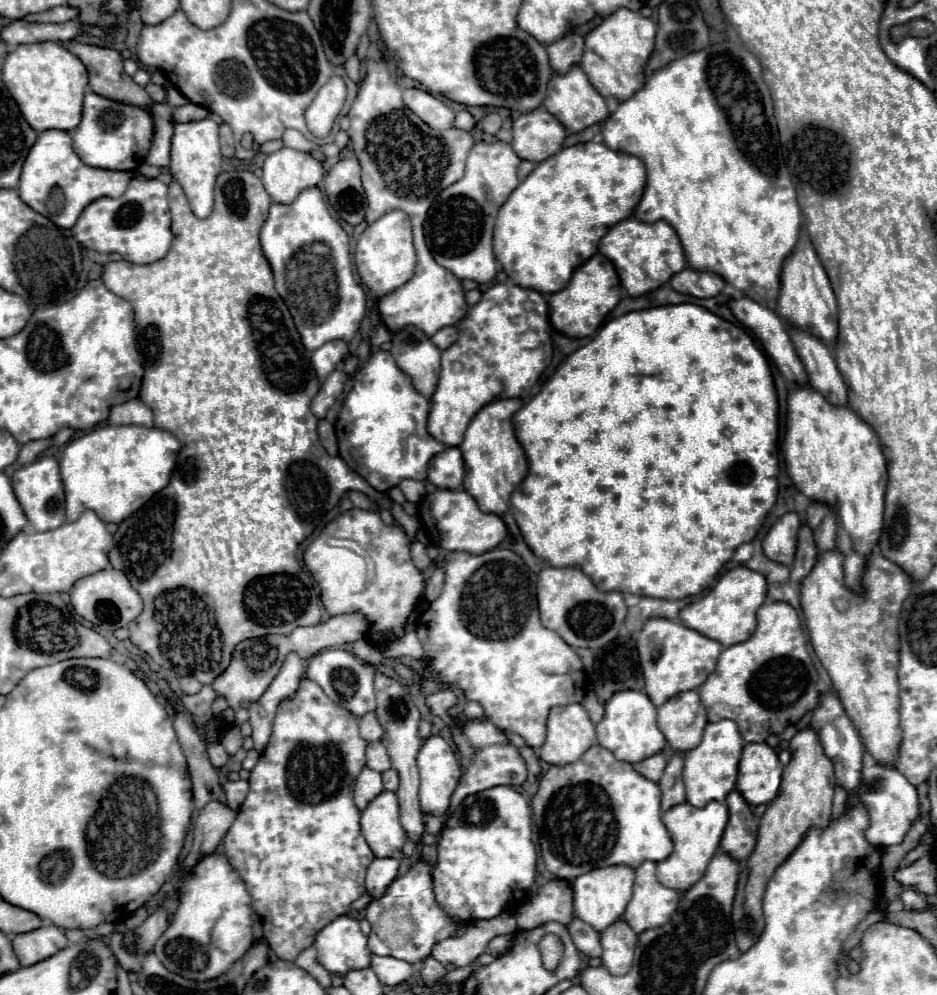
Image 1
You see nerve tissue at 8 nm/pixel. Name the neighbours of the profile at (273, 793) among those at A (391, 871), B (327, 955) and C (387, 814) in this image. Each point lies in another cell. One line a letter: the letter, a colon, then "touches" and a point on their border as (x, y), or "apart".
A: touches (365, 875)
B: touches (326, 925)
C: touches (364, 837)

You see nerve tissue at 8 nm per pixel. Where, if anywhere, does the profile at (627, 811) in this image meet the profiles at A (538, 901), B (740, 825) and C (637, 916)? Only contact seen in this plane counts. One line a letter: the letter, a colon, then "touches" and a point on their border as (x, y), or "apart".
A: touches (562, 879)
B: apart
C: touches (645, 861)

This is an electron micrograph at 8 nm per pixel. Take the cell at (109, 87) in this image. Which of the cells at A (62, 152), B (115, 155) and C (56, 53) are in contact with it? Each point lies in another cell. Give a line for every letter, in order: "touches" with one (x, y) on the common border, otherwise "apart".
A: apart
B: touches (118, 100)
C: touches (80, 61)

